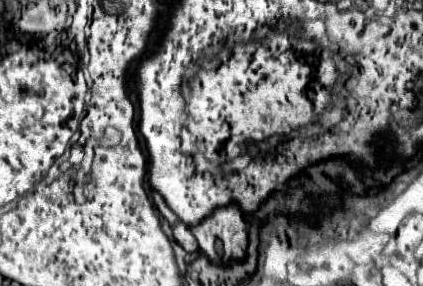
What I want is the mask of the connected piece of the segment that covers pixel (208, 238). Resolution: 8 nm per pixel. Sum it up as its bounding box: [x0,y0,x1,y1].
[188,202,246,262]

